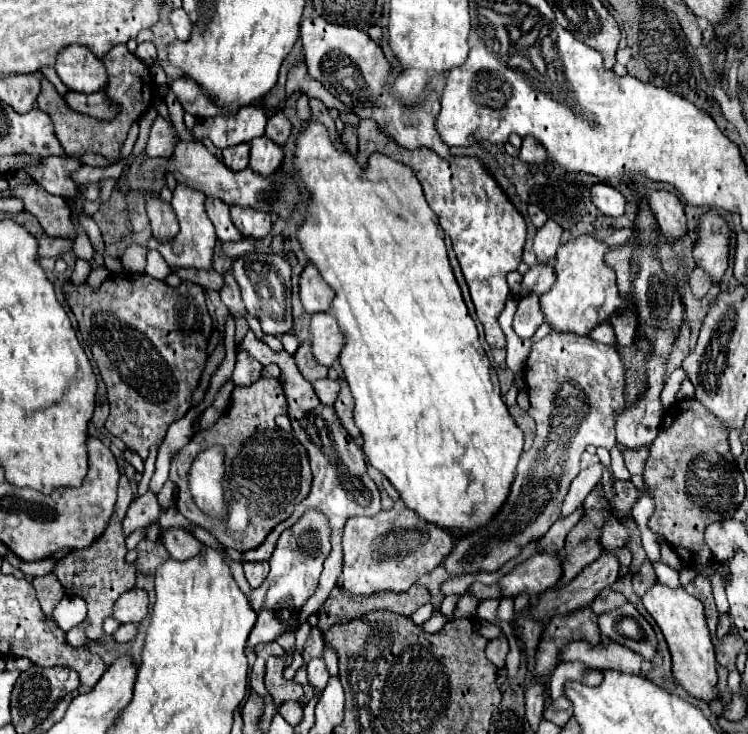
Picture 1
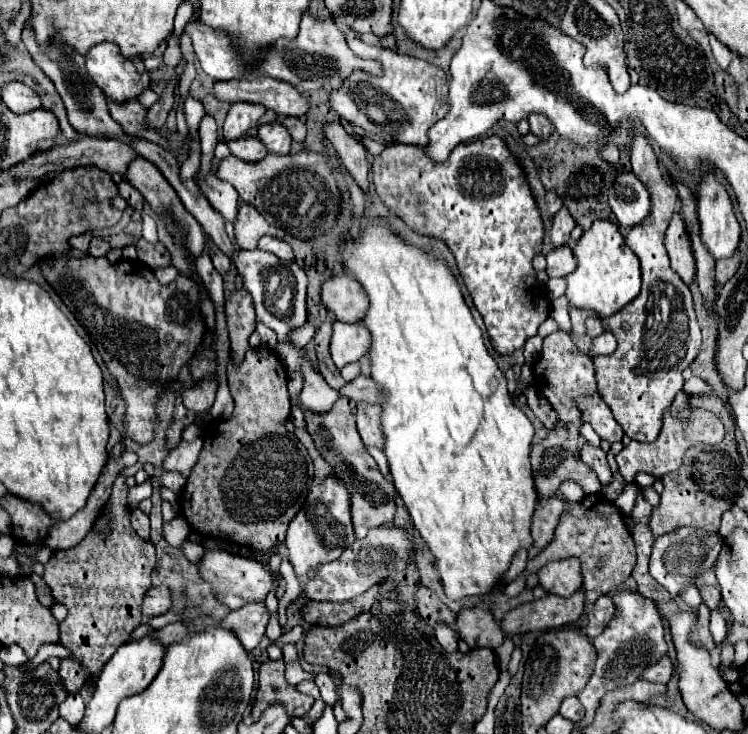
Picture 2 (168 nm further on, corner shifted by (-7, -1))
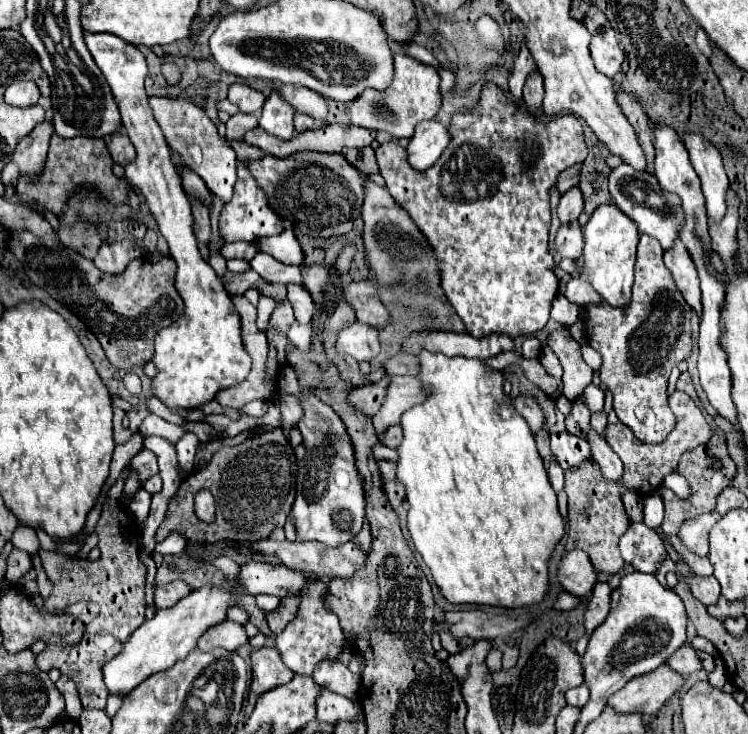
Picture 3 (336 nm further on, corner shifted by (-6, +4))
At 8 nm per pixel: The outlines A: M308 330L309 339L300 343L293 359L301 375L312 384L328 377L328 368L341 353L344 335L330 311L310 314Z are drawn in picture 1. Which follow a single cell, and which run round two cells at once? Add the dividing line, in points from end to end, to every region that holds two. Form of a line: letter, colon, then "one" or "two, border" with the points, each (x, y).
A: two, border (309, 339), (314, 360), (328, 367)

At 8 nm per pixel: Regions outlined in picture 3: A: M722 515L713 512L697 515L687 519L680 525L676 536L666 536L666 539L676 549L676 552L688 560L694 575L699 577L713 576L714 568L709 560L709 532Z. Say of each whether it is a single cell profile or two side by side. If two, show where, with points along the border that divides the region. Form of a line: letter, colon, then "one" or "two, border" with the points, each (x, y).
A: two, border (675, 537), (692, 553), (699, 556), (708, 556)

